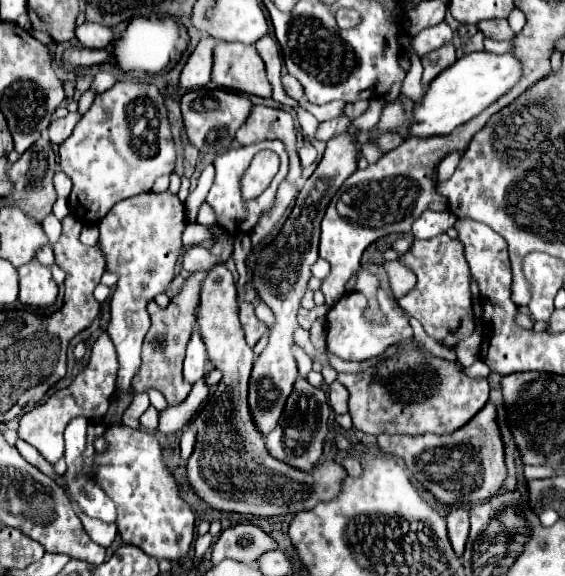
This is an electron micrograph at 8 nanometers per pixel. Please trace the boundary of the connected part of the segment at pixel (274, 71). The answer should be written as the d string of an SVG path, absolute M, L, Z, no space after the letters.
M264 35L254 47L256 47L256 51L260 53L262 61L266 63L268 81L272 83L272 99L274 99L274 101L280 101L280 103L284 103L284 105L296 107L298 103L296 103L294 99L290 99L290 97L284 93L284 89L282 89L281 71L283 60L276 38L270 37L270 35Z

